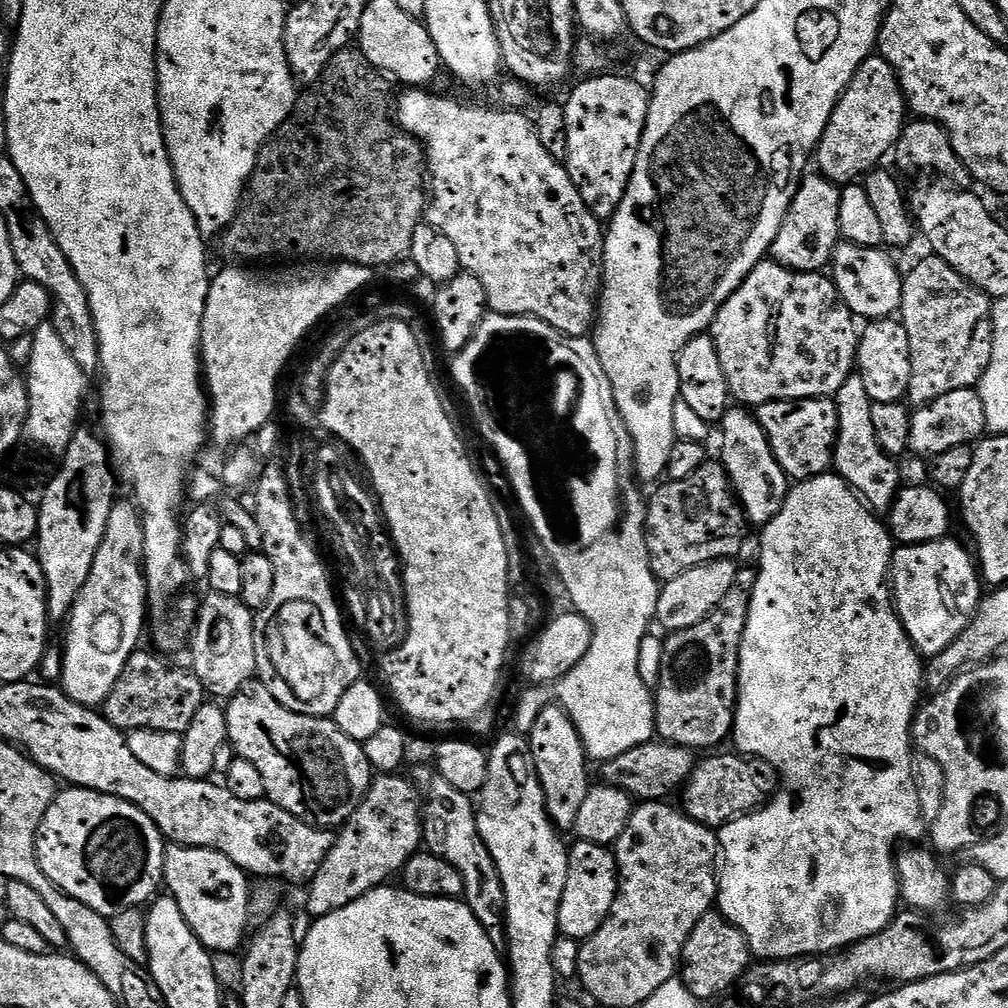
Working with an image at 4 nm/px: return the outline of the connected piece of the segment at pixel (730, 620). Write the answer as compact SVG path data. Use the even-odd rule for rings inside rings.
M741 567L736 574L736 585L722 598L710 615L686 630L671 633L664 640L664 669L654 688L656 729L659 739L683 748L716 750L720 743L731 737L736 726L736 695L740 692L740 647L748 621L752 591L756 585L757 569Z

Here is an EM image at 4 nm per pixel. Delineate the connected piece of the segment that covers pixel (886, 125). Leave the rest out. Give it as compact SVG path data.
M867 56L862 66L836 104L834 114L822 134L814 153L814 164L819 175L837 186L855 184L877 167L884 155L895 149L904 125L909 119L910 109L898 78L883 56Z

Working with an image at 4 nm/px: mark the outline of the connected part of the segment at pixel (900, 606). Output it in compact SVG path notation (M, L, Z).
M953 538L935 540L929 544L905 544L892 553L890 587L894 603L908 636L921 657L942 654L950 642L966 630L980 608L982 573L974 559Z

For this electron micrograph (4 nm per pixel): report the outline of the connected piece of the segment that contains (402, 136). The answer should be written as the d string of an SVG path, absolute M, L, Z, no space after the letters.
M349 46L342 49L338 54L334 54L334 58L330 58L330 62L326 66L326 70L318 79L315 84L311 85L307 89L308 92L299 97L296 101L296 109L292 111L290 119L284 123L282 127L276 132L272 139L268 140L262 146L262 150L256 155L256 169L252 171L252 177L248 180L247 189L242 197L242 203L236 209L236 217L232 219L231 224L224 229L222 233L222 241L224 240L224 252L228 256L237 256L237 261L248 262L244 260L272 260L275 256L300 256L296 258L327 258L332 262L343 262L345 264L361 264L364 268L370 268L373 270L379 270L384 268L387 264L393 264L393 266L399 265L401 261L405 259L412 251L412 243L414 242L414 234L418 230L418 226L425 219L426 209L430 203L429 193L426 191L426 149L420 141L415 140L413 136L409 136L407 132L404 132L397 125L393 113L390 111L390 96L388 100L388 84L389 81L386 79L385 73L381 72L380 69L375 68L370 61L367 60L362 53L359 52L355 47Z

